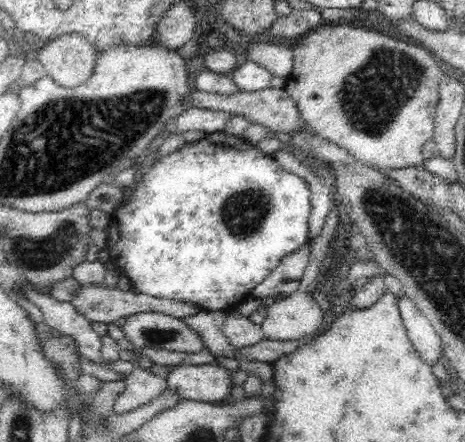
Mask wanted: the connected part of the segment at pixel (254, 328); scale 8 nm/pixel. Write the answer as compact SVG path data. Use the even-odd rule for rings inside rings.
M237 310L227 312L222 330L230 344L239 349L250 348L265 337L261 326L254 324L249 317L242 316Z

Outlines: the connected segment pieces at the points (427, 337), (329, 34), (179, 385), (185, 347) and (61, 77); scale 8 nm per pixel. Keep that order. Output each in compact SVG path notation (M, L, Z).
M404 294L397 297L397 307L417 354L430 366L435 361L442 361L440 337L433 331L432 325L420 312L416 303Z
M328 24L320 29L312 30L307 36L302 37L302 43L293 51L293 68L284 79L283 91L292 99L299 114L299 120L316 136L328 140L332 144L343 148L356 162L362 165L373 166L379 170L393 168L408 168L423 164L422 146L434 138L434 118L436 106L439 101L439 78L445 73L442 64L430 51L419 44L411 45L392 39L374 28L348 27L347 25L335 26Z
M184 363L183 365L172 367L172 370L168 371L165 381L167 382L167 390L170 393L176 393L182 398L182 401L211 404L221 404L229 400L231 388L234 386L230 377L228 377L228 371L217 364L190 365Z
M140 312L126 319L121 330L125 340L138 353L145 347L184 351L187 354L203 350L199 336L187 327L182 318L158 312Z
M66 34L51 40L35 57L56 84L62 88L76 88L90 80L97 56L85 36Z

